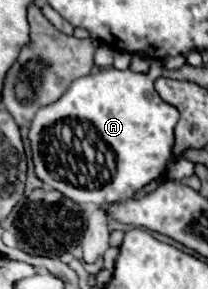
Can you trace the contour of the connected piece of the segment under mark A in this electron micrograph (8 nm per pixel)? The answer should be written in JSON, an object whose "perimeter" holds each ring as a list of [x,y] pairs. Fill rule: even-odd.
{"perimeter":[[[114,67],[100,69],[98,73],[84,75],[80,79],[74,79],[68,91],[48,107],[40,107],[40,111],[34,115],[28,139],[30,143],[42,143],[42,133],[46,127],[56,125],[62,119],[84,119],[92,123],[92,145],[94,145],[94,159],[92,159],[92,191],[84,191],[84,187],[72,187],[72,183],[64,183],[56,171],[48,171],[44,163],[34,163],[36,177],[50,189],[60,191],[64,197],[72,199],[74,203],[118,203],[128,201],[134,197],[136,191],[146,187],[150,181],[164,179],[166,165],[172,159],[172,147],[174,147],[174,127],[178,121],[178,111],[170,103],[164,103],[160,95],[154,89],[154,75],[142,75],[134,73],[130,69],[120,71]]]}

